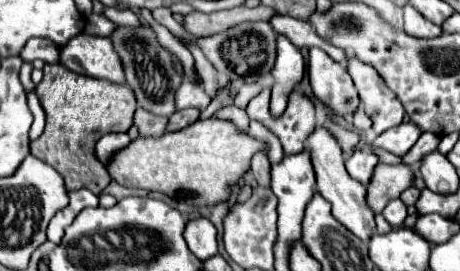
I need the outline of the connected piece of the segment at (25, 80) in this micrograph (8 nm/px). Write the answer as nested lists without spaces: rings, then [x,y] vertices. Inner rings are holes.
[[[27,61],[23,62],[22,67],[20,69],[19,78],[26,93],[28,93],[28,91],[34,90],[36,87],[36,85],[34,85],[31,79],[32,69],[33,69],[32,63],[29,63]]]

